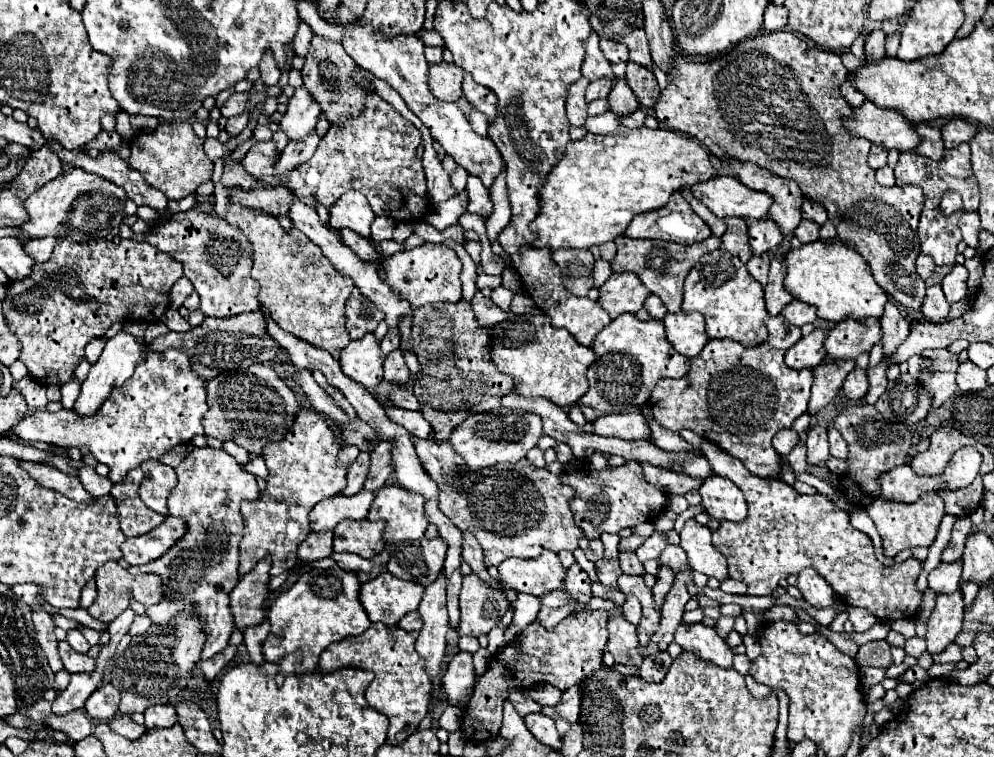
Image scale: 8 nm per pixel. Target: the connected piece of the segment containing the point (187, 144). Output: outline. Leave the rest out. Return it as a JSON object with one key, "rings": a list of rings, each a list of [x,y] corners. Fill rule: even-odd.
{"rings":[[[188,121],[158,125],[150,133],[142,133],[130,139],[130,159],[126,161],[132,169],[140,171],[140,175],[156,189],[160,189],[168,199],[184,199],[192,195],[198,185],[212,179],[214,163],[208,161],[204,153],[204,139],[196,137],[192,125]]]}

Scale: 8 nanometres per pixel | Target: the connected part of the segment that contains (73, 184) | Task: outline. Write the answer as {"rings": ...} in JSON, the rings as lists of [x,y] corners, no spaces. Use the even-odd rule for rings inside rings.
{"rings":[[[70,169],[56,177],[56,181],[48,181],[42,189],[36,189],[26,201],[24,207],[28,211],[28,221],[20,227],[22,235],[26,237],[68,237],[70,241],[90,241],[90,239],[104,239],[114,227],[118,227],[124,219],[124,203],[126,193],[118,185],[96,177],[94,173],[84,173],[84,169]],[[84,195],[84,209],[74,211],[80,207],[78,199]]]}

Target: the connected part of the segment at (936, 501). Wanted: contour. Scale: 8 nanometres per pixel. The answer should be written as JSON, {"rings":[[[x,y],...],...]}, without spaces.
{"rings":[[[928,491],[922,493],[920,499],[916,503],[904,505],[904,503],[892,503],[892,501],[884,501],[884,499],[876,499],[872,501],[872,505],[868,505],[866,513],[872,517],[880,537],[882,537],[882,545],[884,545],[884,555],[886,557],[894,557],[896,553],[900,553],[902,549],[912,549],[912,547],[930,547],[940,519],[946,515],[944,513],[944,501],[938,493]]]}

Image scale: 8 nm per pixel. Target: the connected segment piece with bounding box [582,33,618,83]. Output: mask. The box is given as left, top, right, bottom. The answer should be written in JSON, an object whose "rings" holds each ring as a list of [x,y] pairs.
{"rings":[[[592,33],[586,41],[586,59],[582,65],[582,75],[590,81],[612,81],[616,83],[618,77],[612,73],[612,63],[602,55],[600,47],[598,47],[598,35]]]}

